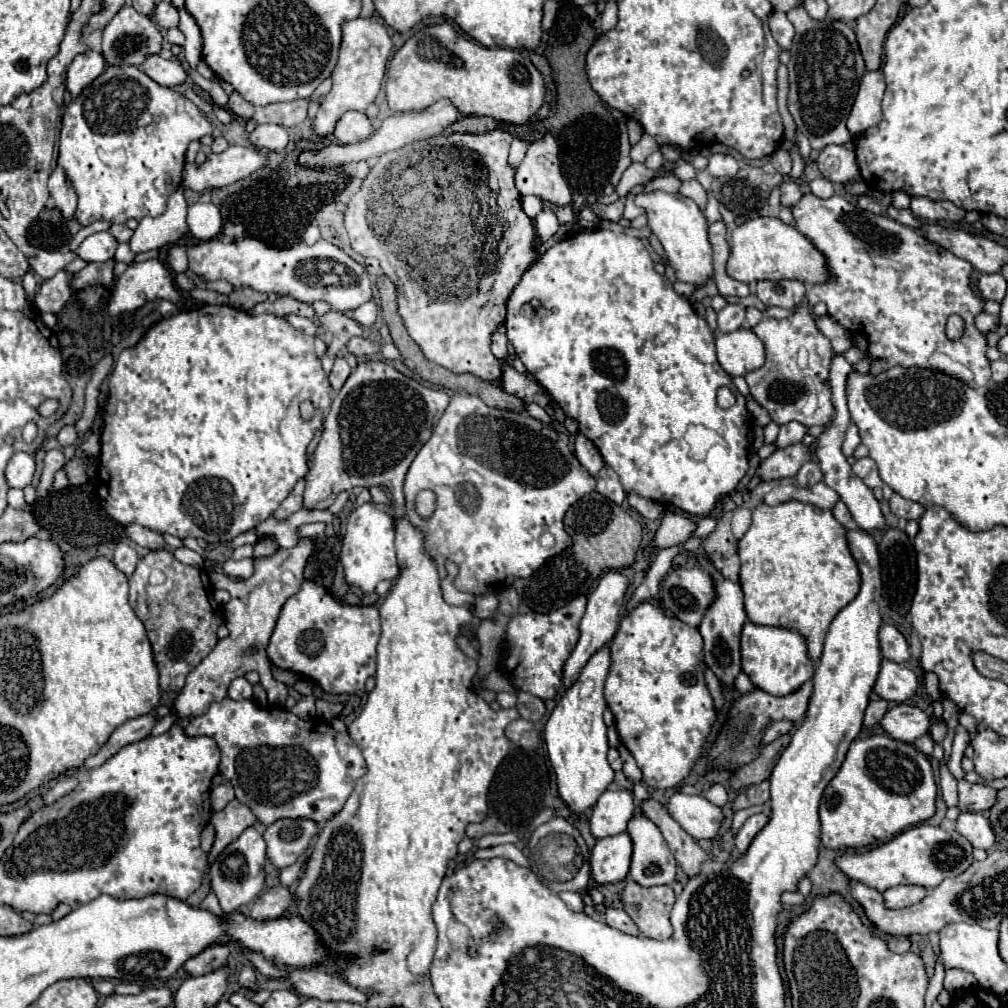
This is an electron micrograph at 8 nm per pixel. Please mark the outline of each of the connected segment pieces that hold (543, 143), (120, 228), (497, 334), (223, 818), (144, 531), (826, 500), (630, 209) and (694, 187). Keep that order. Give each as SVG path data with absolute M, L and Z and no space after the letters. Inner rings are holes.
M544 134L528 146L528 152L516 170L516 186L520 194L534 194L544 202L560 206L572 202L570 188L560 172L558 144L552 134Z
M112 224L108 230L110 230L110 234L112 234L118 242L128 242L130 236L132 236L132 230L130 230L126 224Z
M500 325L492 335L491 350L494 356L501 362L505 363L507 358L507 344L505 325Z
M232 800L224 810L214 812L210 822L216 828L216 840L212 844L212 850L208 852L208 862L212 864L222 848L226 848L226 844L234 842L244 832L244 828L256 822L256 816L250 812L250 808L246 808L238 800Z
M128 524L128 526L126 526L126 536L128 536L130 540L134 540L138 546L148 548L148 550L166 548L164 538L162 538L158 532L150 530L150 528L142 528L142 526L138 526L138 524Z
M818 482L818 484L810 486L810 488L798 488L798 490L792 494L792 498L798 500L798 502L814 504L814 506L818 506L818 508L822 508L822 510L824 510L824 508L826 508L826 510L832 510L840 496L838 496L832 488L828 488L824 482Z
M628 192L628 194L626 194L624 218L628 218L628 220L634 220L634 218L636 218L636 216L640 216L640 214L644 214L644 210L642 210L642 208L638 208L638 206L634 204L634 194L632 194L632 192Z
M688 180L688 182L682 182L682 188L680 188L680 194L686 196L686 198L692 198L702 210L706 208L706 190L698 184L698 180Z

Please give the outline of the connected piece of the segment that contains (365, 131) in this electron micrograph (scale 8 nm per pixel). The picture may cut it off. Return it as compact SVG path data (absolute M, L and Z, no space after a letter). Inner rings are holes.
M346 112L346 114L342 114L342 118L338 120L338 124L334 128L334 138L344 144L354 144L354 142L360 142L366 136L370 136L370 132L372 132L372 124L366 118L366 114Z

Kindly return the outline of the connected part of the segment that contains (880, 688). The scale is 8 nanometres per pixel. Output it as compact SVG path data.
M882 660L880 674L874 684L874 692L880 698L900 704L912 698L916 688L918 688L918 678L910 668L900 666L892 660Z

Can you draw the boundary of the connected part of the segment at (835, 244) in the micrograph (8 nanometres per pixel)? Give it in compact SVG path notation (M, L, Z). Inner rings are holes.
M804 194L802 200L792 206L796 228L804 236L808 236L828 258L828 268L832 274L832 280L828 280L826 284L808 288L808 306L814 306L818 302L824 302L828 306L828 314L848 330L854 346L858 346L864 356L874 358L874 364L870 368L872 374L878 374L892 366L930 368L930 356L940 352L972 372L972 378L966 380L972 388L984 386L990 380L990 360L986 358L986 338L974 326L974 318L982 312L984 300L978 298L970 288L972 266L952 252L930 244L910 226L904 226L888 216L876 216L866 210L854 210L854 214L846 214L846 208L858 206L850 204L842 196L822 200L814 194ZM952 314L958 314L964 320L964 332L958 340L948 340L944 332L946 320Z

